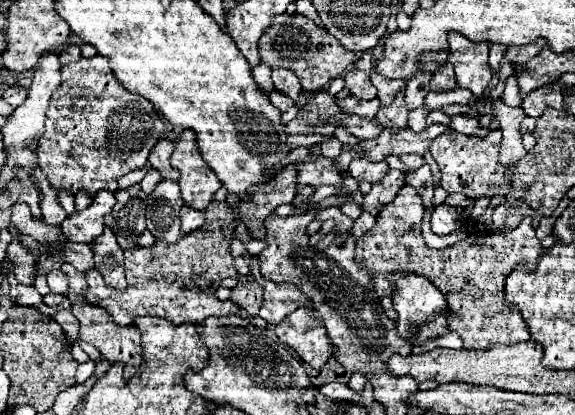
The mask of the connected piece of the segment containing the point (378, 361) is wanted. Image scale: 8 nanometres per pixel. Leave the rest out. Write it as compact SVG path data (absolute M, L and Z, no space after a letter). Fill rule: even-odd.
M312 212L292 214L286 218L270 214L264 220L268 244L258 254L260 274L264 280L278 284L292 282L312 300L312 306L320 312L332 346L336 348L336 360L346 368L346 372L362 372L366 378L380 376L386 372L386 362L390 356L408 356L412 352L412 344L396 334L396 322L384 314L378 298L370 294L374 292L372 272L364 266L356 266L356 238L348 236L342 246L332 244L320 250L308 242L308 222L312 222Z

